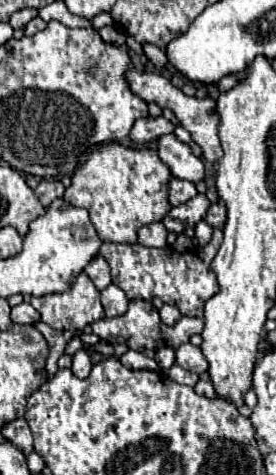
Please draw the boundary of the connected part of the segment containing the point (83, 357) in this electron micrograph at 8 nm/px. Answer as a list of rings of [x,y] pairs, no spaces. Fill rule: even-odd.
[[[78,350],[74,356],[72,356],[72,366],[70,370],[74,372],[74,376],[78,378],[88,378],[90,370],[92,370],[92,362],[90,362],[90,356],[84,352],[84,350]]]

